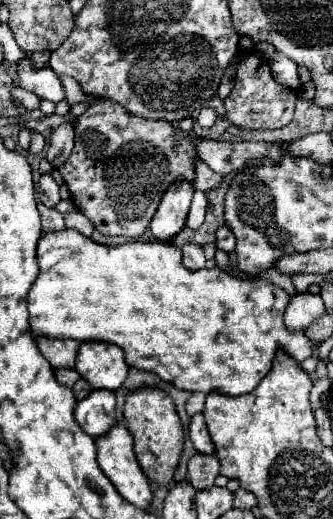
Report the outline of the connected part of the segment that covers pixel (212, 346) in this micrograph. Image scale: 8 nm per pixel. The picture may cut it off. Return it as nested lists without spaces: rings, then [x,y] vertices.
[[[59,230],[59,232],[47,232],[39,238],[37,244],[37,258],[41,262],[41,272],[35,280],[35,284],[31,286],[31,294],[27,296],[29,302],[29,310],[31,310],[31,318],[29,318],[29,326],[31,326],[31,336],[39,338],[39,336],[51,336],[51,338],[73,338],[77,342],[93,342],[93,340],[101,340],[101,342],[111,342],[117,344],[119,348],[123,348],[125,352],[125,360],[129,366],[135,366],[139,370],[147,370],[157,374],[161,380],[173,384],[179,390],[187,390],[187,392],[223,392],[229,396],[241,396],[251,392],[261,380],[263,376],[271,370],[271,362],[275,358],[275,348],[281,346],[285,348],[287,354],[291,354],[293,358],[297,358],[299,362],[303,362],[305,358],[309,358],[313,354],[313,344],[305,340],[303,334],[291,334],[285,324],[283,324],[283,312],[289,304],[289,294],[265,280],[237,280],[233,276],[229,276],[227,272],[223,272],[221,268],[203,268],[203,270],[189,270],[183,266],[181,262],[181,250],[177,246],[173,246],[171,242],[143,242],[143,240],[135,240],[135,242],[127,242],[127,244],[119,244],[119,246],[105,246],[105,244],[97,244],[93,242],[89,236],[83,236],[77,230]]]

